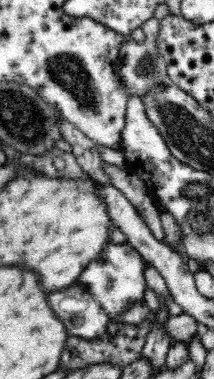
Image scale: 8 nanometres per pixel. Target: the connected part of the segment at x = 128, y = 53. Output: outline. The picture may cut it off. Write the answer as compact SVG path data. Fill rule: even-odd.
M155 17L149 18L140 29L144 31L146 40L142 44L132 40L126 42L121 45L120 53L121 79L134 96L144 94L158 84L174 85L166 71L166 63L156 49L160 21Z

